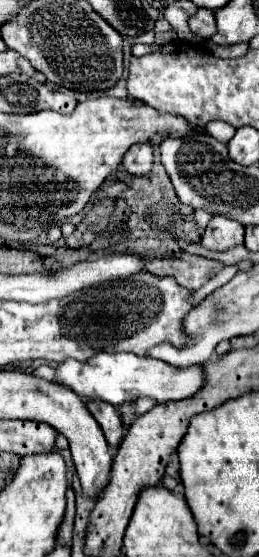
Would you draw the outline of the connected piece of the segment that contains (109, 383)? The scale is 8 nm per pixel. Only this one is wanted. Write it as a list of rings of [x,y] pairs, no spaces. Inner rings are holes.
[[[99,352],[99,356],[93,356],[89,362],[77,362],[77,360],[63,362],[57,368],[57,376],[53,382],[71,388],[83,400],[103,400],[113,404],[115,408],[121,408],[127,400],[145,398],[145,396],[153,398],[157,404],[193,396],[203,386],[203,372],[199,366],[175,368],[155,358],[145,358],[125,352],[121,354]]]

